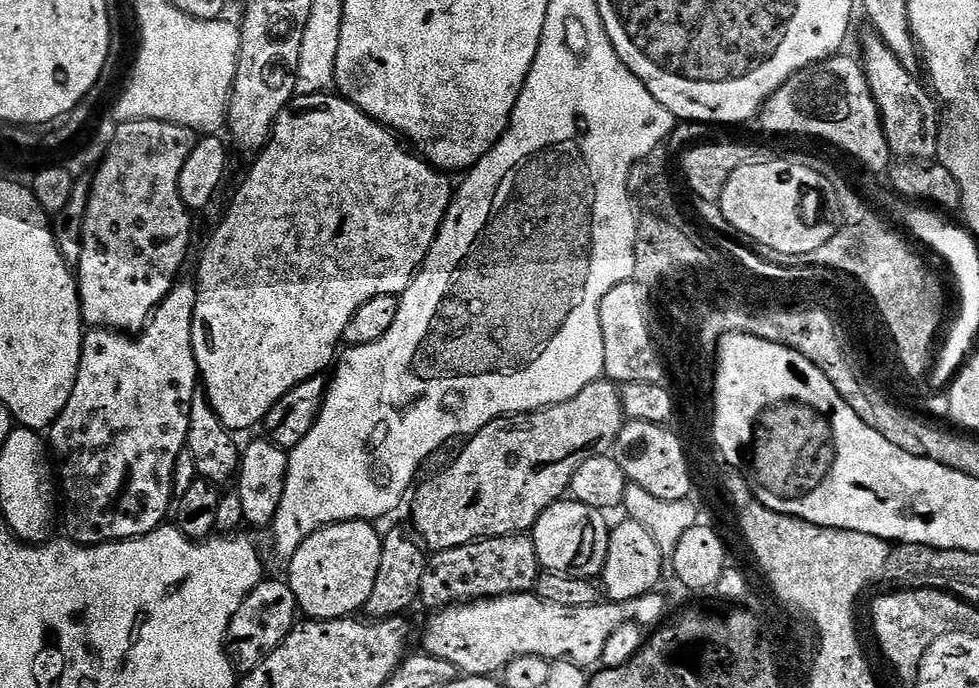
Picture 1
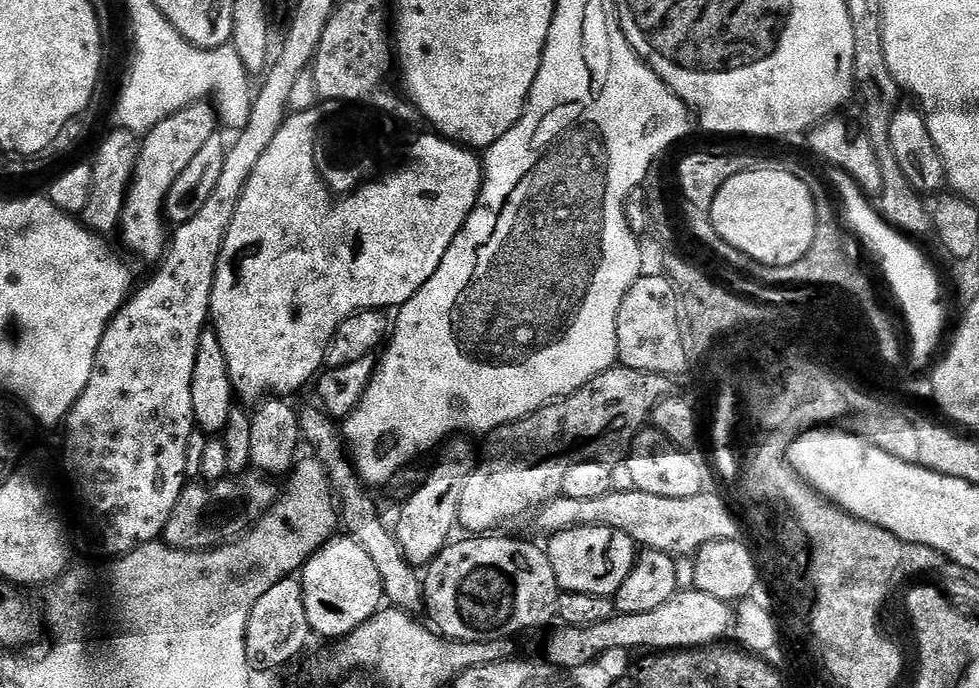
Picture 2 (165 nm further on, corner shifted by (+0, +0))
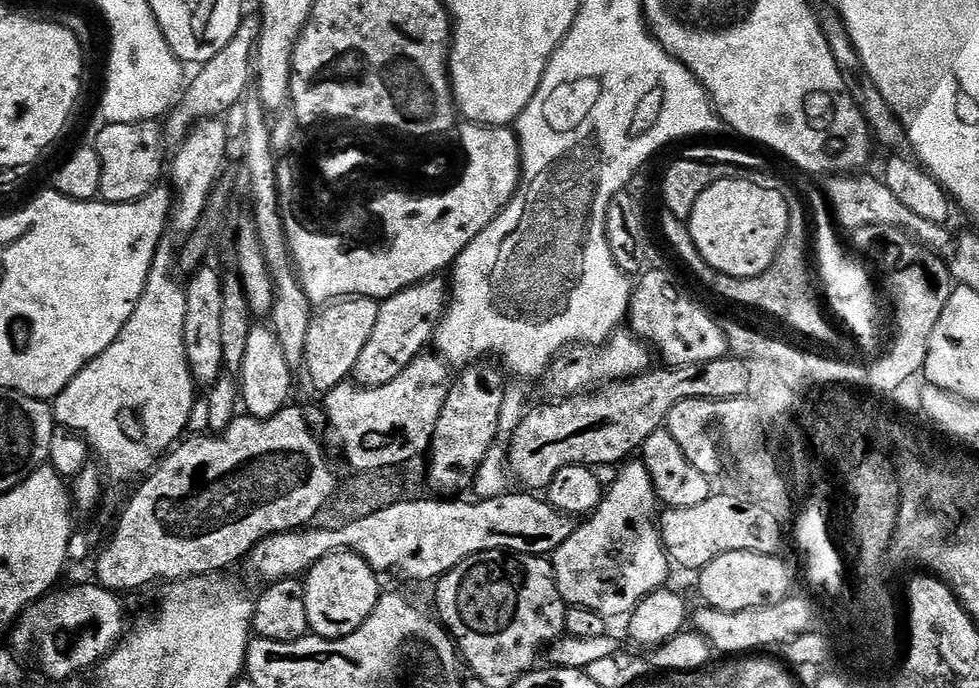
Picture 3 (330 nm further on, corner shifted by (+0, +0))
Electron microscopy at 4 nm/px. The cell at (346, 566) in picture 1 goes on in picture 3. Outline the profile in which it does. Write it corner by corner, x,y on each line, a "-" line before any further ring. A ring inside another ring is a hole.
335,552
319,560
306,573
306,618
311,635
327,640
337,640
346,634
354,634
380,601
381,577
368,563
352,552

